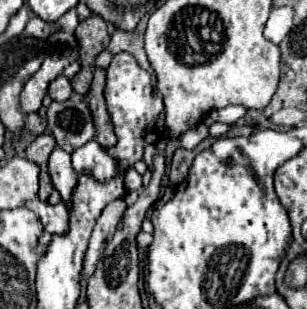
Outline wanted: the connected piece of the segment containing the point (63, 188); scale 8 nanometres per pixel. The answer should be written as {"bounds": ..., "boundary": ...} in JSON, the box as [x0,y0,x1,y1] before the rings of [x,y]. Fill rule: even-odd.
{"bounds":[48,147,78,209],"boundary":[[[56,147],[50,155],[48,169],[50,169],[50,177],[52,177],[54,187],[60,191],[62,201],[70,209],[72,207],[72,193],[74,193],[76,181],[78,181],[78,173],[74,171],[74,167],[70,163],[70,155],[66,151],[62,151],[60,147]]]}

